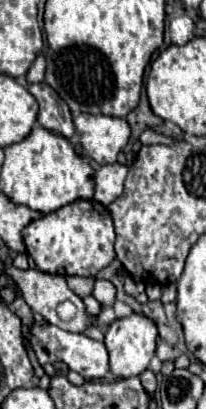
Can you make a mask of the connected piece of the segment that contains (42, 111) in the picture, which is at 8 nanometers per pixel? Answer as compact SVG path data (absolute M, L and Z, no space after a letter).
M39 82L39 84L31 84L27 86L27 90L35 96L37 104L39 104L39 112L37 112L37 122L63 136L63 138L73 138L75 134L75 128L73 128L73 120L71 120L71 112L69 108L59 108L57 104L57 94L53 92L51 86L47 86L45 82Z

